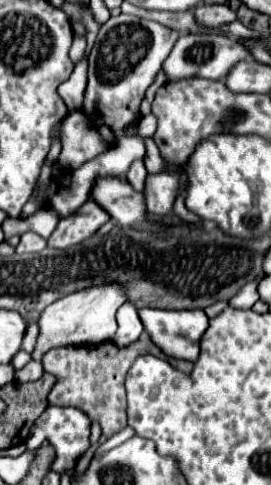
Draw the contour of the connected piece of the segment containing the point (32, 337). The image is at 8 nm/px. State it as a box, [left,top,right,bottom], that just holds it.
[23,322,39,352]

